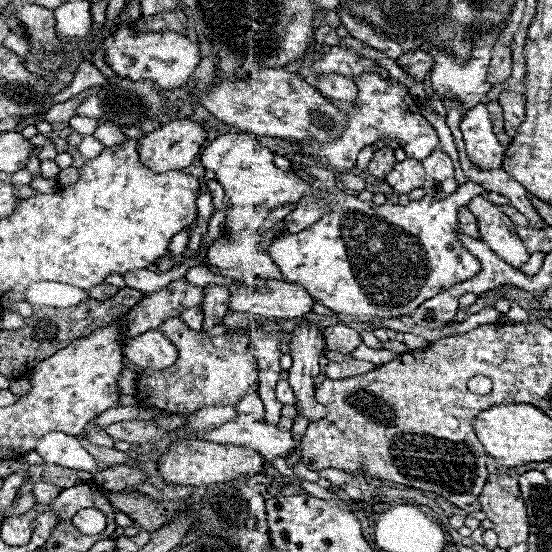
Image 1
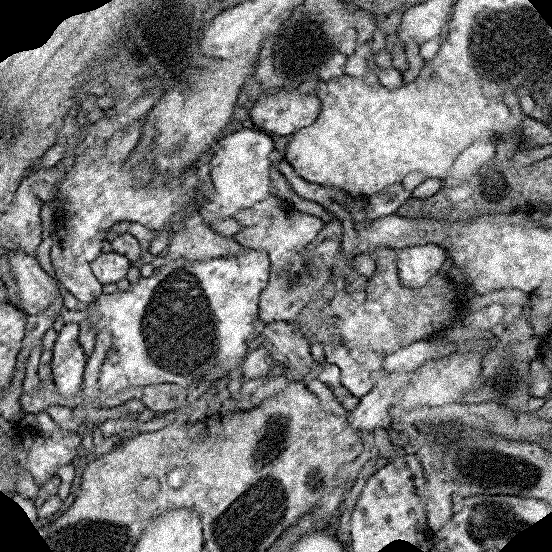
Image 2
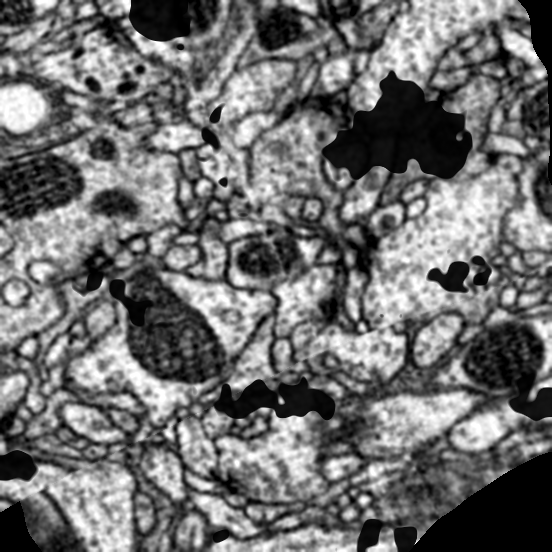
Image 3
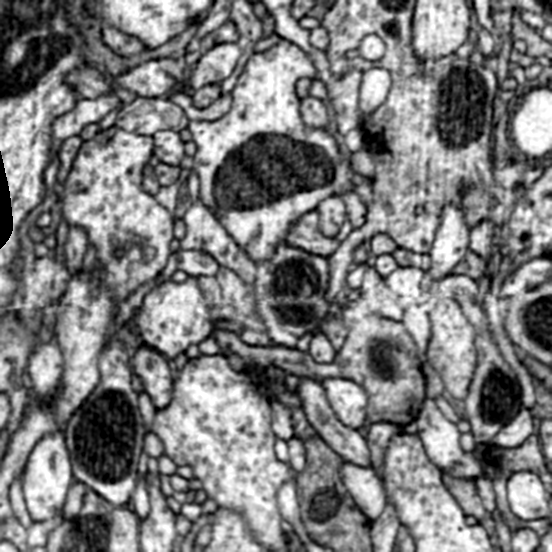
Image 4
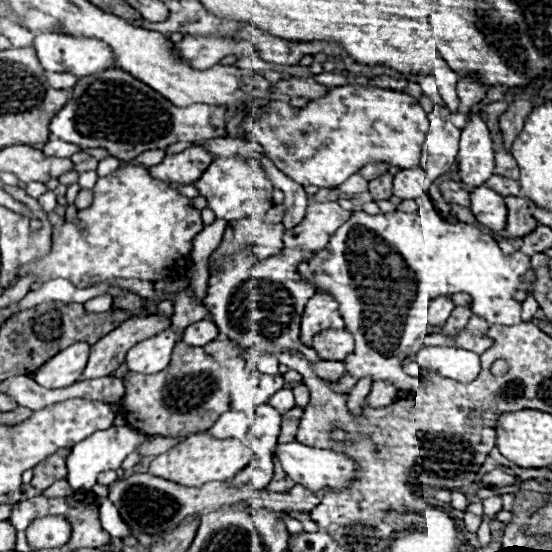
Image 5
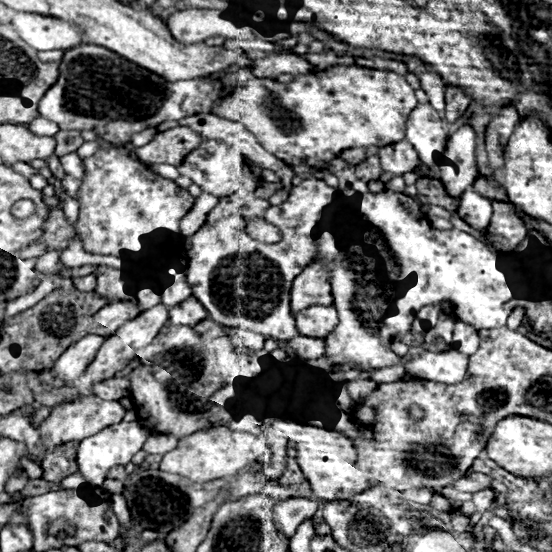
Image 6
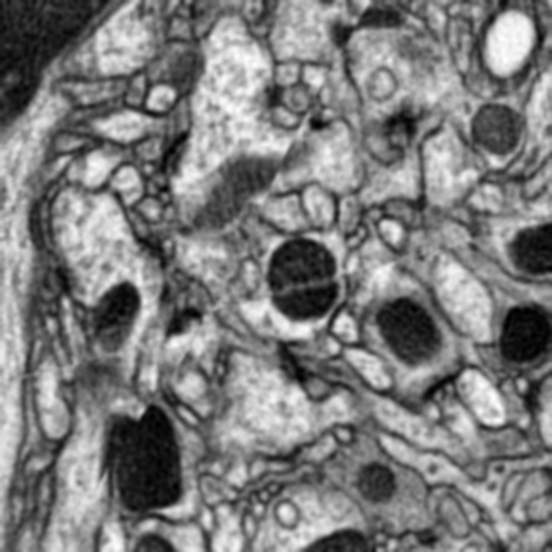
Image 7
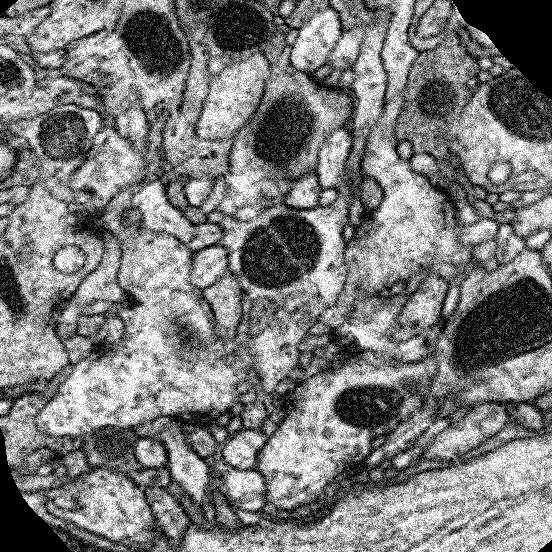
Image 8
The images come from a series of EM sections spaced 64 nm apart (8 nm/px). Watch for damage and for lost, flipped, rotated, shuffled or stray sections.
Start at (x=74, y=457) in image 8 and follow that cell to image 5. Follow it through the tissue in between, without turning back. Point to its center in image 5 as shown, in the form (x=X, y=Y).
(x=543, y=238)

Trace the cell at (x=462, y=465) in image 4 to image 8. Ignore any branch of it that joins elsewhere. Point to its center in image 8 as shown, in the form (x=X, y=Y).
(x=315, y=38)

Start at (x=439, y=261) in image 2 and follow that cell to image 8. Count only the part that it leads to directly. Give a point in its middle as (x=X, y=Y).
(x=332, y=153)

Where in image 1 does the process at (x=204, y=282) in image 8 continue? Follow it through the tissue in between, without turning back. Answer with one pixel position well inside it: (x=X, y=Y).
(x=340, y=338)

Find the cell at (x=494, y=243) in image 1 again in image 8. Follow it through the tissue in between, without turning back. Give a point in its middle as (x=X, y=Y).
(x=150, y=453)

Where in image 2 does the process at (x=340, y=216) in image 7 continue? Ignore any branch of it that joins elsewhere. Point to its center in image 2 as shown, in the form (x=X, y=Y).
(x=268, y=390)

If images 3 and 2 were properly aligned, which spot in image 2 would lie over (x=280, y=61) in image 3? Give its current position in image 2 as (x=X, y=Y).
(x=477, y=367)

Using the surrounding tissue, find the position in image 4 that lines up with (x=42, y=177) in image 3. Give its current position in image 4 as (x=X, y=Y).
(x=464, y=120)

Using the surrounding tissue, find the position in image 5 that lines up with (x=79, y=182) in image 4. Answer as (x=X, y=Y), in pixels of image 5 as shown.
(x=376, y=95)

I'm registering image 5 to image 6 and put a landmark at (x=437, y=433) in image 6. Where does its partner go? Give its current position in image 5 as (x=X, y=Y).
(x=450, y=429)

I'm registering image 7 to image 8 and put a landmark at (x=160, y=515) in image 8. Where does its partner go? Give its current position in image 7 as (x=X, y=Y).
(x=100, y=83)

